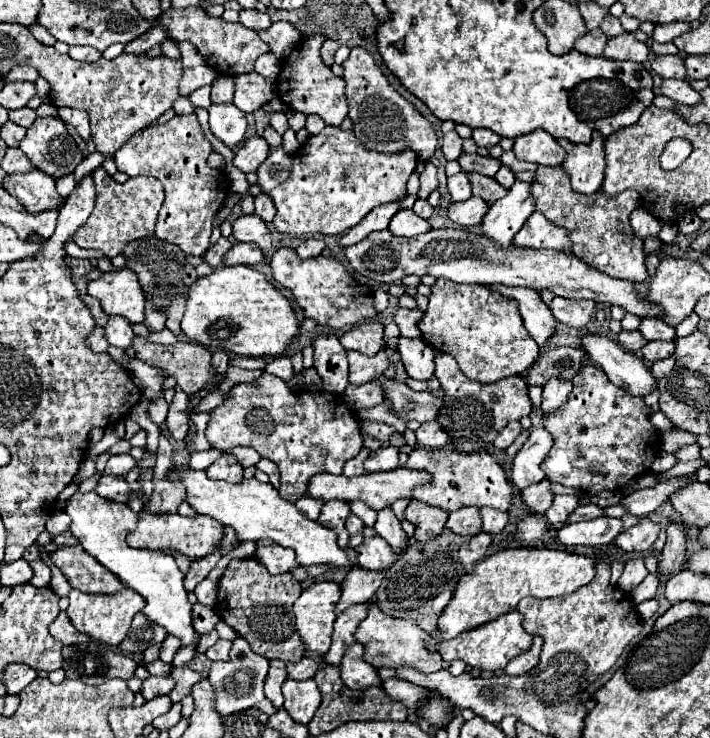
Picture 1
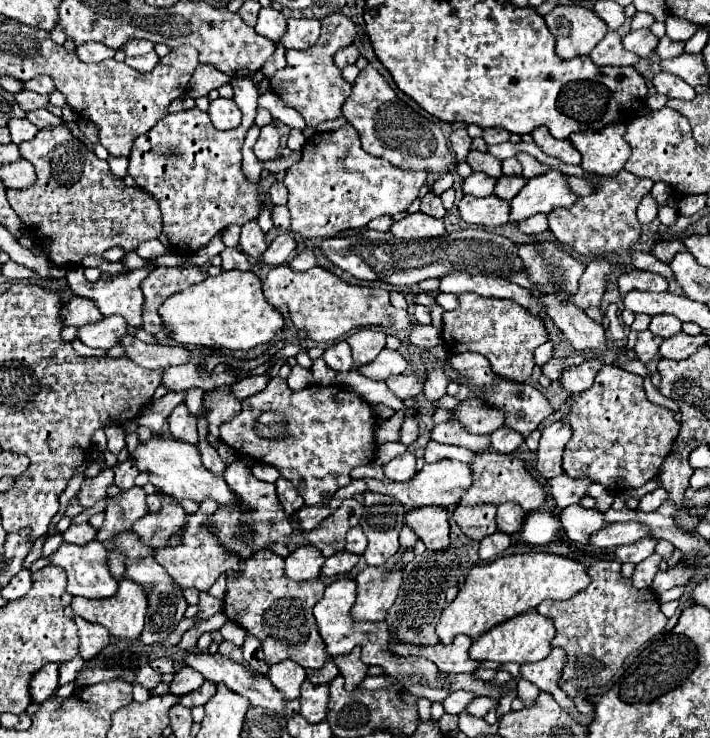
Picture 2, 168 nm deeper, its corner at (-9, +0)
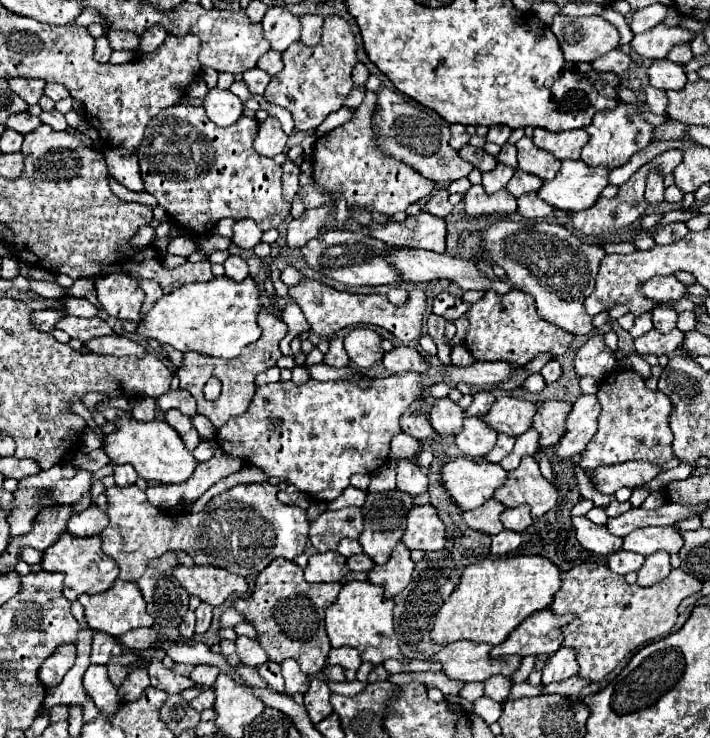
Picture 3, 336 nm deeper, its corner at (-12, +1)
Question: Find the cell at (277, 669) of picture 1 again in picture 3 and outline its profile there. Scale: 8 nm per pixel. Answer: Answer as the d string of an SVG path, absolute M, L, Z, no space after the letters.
M286 659L282 665L282 677L286 681L286 693L288 695L294 695L294 693L306 693L308 691L308 685L312 681L312 677L304 675L298 667L296 661L292 659Z

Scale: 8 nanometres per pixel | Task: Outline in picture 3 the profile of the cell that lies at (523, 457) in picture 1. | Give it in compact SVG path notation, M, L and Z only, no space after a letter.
M580 395L574 403L572 413L566 421L566 435L556 445L554 453L560 459L570 459L586 449L588 441L596 433L596 423L600 415L600 403L596 395Z

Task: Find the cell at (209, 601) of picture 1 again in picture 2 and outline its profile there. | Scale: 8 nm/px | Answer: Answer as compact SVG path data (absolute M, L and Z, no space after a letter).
M201 592L199 594L199 612L197 612L199 618L203 618L203 620L211 618L213 614L217 614L221 610L223 610L223 600L211 596L209 592Z

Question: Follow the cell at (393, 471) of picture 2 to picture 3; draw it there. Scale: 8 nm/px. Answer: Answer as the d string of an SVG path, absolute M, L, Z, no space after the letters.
M410 461L398 463L398 489L410 497L418 497L428 489L428 475Z

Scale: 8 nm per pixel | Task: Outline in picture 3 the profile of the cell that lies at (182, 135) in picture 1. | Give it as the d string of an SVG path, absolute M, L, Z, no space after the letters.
M172 105L162 109L146 127L144 139L136 151L140 161L140 175L148 193L152 193L160 207L176 221L178 227L208 235L214 225L224 219L252 219L262 231L278 227L290 215L290 203L282 195L282 169L274 159L262 157L254 151L252 143L258 133L258 121L240 117L230 127L218 127L208 117L204 107Z

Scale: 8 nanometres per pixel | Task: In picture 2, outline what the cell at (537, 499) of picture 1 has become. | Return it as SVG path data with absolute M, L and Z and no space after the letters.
M561 474L561 476L549 480L549 492L551 492L551 498L555 500L557 508L567 508L571 504L579 504L579 500L585 496L589 484L591 482L587 478L573 480L567 474Z

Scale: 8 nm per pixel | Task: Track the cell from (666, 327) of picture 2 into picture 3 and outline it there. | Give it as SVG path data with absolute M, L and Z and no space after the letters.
M658 305L654 311L652 311L652 321L654 321L654 327L662 333L668 333L676 327L676 317L678 313L674 311L674 307L670 305Z

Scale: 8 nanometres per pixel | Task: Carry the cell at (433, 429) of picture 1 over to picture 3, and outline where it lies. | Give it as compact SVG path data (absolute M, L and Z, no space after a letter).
M466 417L462 433L456 435L454 441L466 457L484 457L496 445L496 435L498 433L480 417Z

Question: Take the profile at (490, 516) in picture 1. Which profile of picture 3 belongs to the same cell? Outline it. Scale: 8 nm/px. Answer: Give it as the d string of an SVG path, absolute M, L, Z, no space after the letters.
M528 505L506 509L502 513L502 523L504 523L504 529L508 529L508 531L524 531L526 527L530 527L532 517L530 517Z

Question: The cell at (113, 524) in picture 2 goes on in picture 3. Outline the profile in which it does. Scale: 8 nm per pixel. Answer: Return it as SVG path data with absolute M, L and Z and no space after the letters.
M270 483L236 485L212 497L200 513L188 513L154 507L146 499L146 493L136 485L114 485L106 489L110 523L100 533L104 541L102 551L118 563L118 577L122 581L138 581L148 563L168 551L184 551L196 565L230 569L242 577L258 575L278 557L294 561L298 555L302 555L308 541L310 521L306 509L280 503L276 493L278 487Z

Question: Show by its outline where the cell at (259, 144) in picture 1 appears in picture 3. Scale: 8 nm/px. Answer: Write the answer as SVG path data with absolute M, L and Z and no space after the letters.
M268 117L264 123L260 123L254 149L264 157L274 157L286 149L286 141L288 135L282 131L280 121L276 117Z

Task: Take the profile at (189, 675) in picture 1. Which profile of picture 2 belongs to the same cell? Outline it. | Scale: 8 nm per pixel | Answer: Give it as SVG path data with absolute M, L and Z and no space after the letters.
M205 680L205 684L203 684L201 688L197 688L195 692L191 692L191 694L183 694L183 696L179 698L179 704L181 704L181 706L187 706L187 708L205 704L205 702L215 694L215 686L217 686L215 682Z

